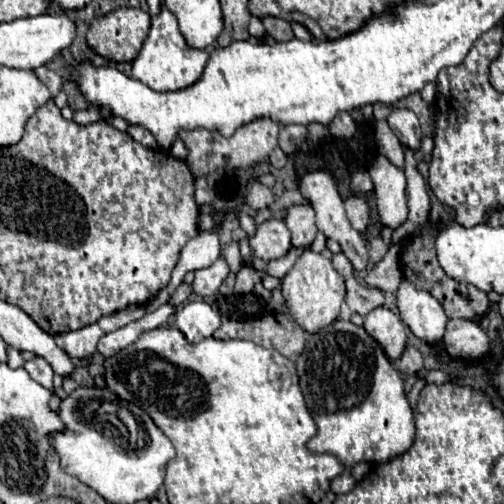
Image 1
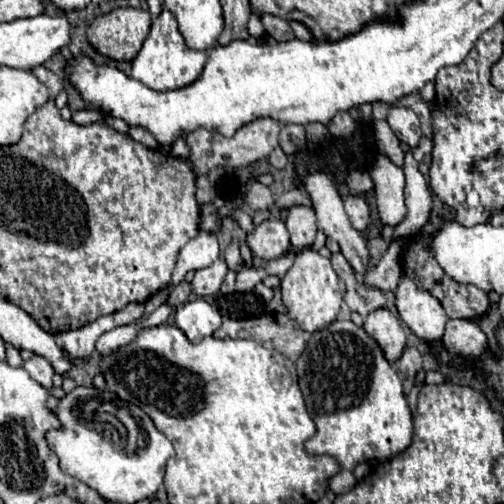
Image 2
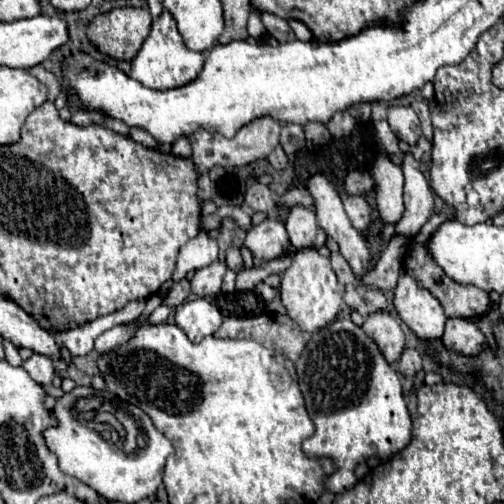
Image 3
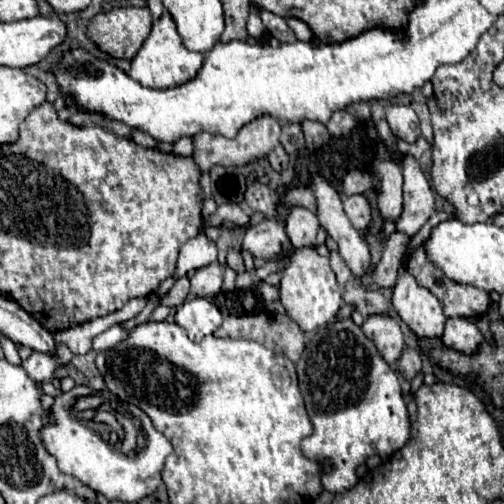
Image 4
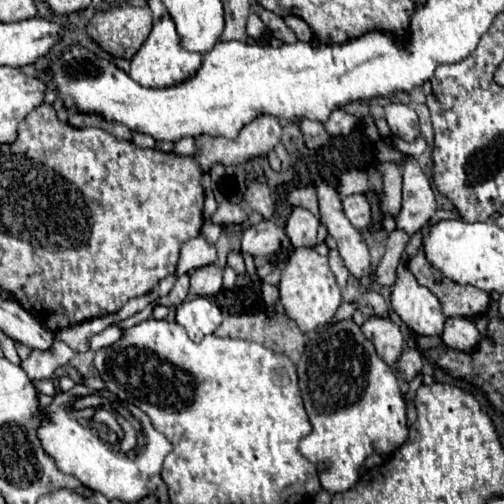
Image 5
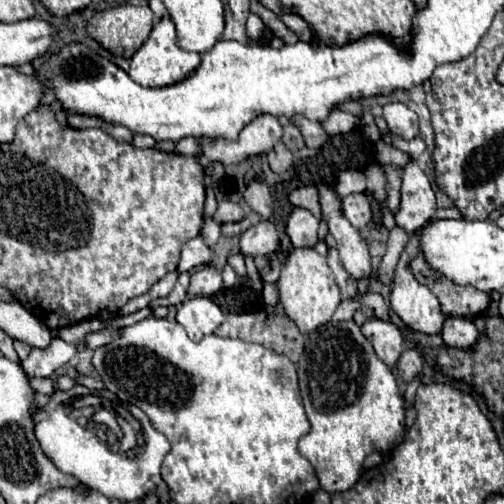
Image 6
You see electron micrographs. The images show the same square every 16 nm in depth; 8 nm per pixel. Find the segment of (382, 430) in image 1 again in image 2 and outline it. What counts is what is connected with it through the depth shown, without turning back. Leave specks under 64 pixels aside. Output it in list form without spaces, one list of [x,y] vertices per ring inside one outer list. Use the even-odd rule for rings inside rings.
[[[336,320],[330,326],[314,332],[306,342],[304,352],[296,360],[296,368],[308,412],[316,422],[316,434],[304,446],[310,454],[334,456],[342,466],[342,472],[330,480],[330,490],[334,494],[344,494],[356,485],[357,480],[352,476],[352,468],[356,464],[370,460],[386,462],[412,444],[414,416],[406,402],[402,380],[386,360],[382,348],[364,332],[364,328],[352,324],[350,320]]]

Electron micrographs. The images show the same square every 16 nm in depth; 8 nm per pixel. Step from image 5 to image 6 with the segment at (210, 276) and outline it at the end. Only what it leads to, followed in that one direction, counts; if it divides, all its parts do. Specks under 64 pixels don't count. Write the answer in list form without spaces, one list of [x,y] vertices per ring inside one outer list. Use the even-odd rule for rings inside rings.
[[[202,266],[190,276],[190,296],[214,296],[222,288],[222,270],[216,266]]]

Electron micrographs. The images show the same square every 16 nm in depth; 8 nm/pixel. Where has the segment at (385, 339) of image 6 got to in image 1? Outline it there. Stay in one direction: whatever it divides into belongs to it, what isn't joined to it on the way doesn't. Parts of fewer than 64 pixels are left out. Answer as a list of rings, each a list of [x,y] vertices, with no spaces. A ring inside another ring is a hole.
[[[388,306],[374,308],[364,318],[364,330],[382,344],[384,352],[388,352],[388,358],[392,362],[398,360],[406,348],[406,328],[398,314],[392,312]]]

